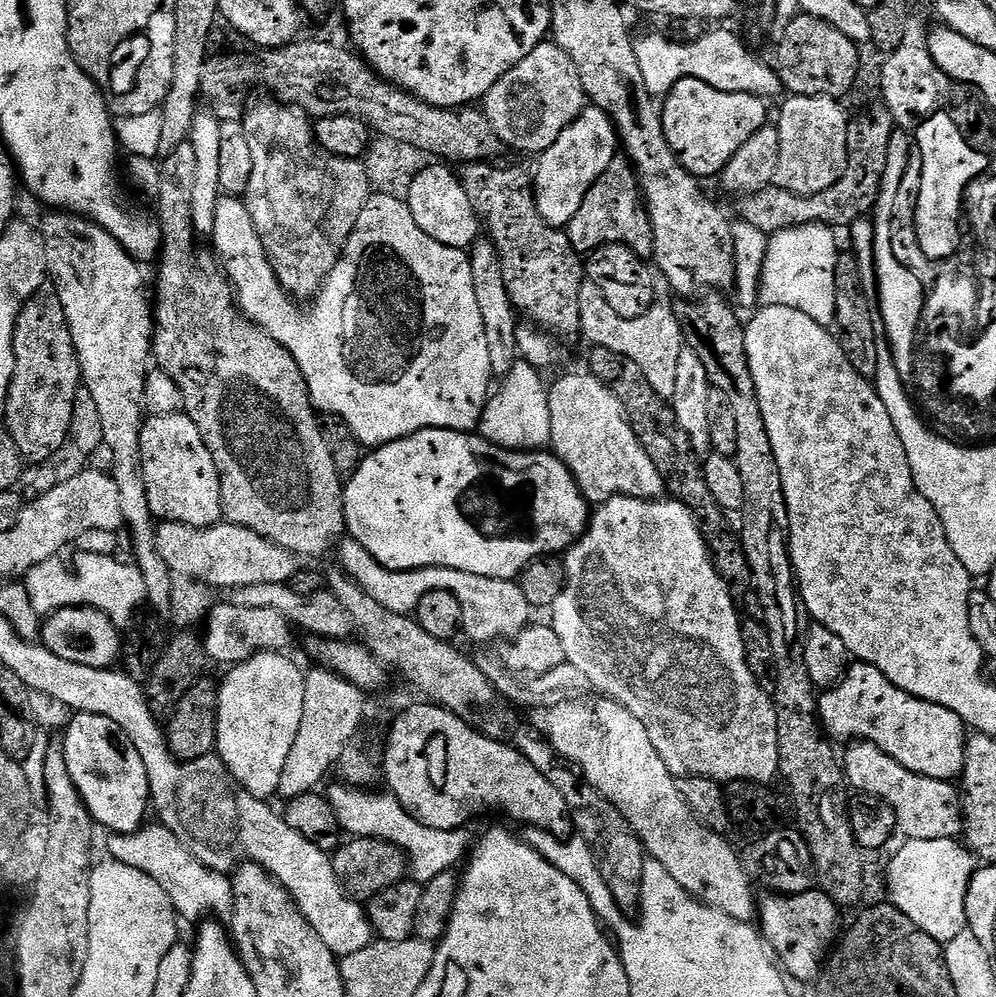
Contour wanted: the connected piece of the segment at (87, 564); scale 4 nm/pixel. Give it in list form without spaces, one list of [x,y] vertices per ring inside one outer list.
[[[73,551],[72,556],[61,554],[46,558],[46,562],[38,562],[23,577],[22,583],[30,596],[30,602],[34,602],[34,608],[37,612],[51,614],[58,611],[61,606],[70,608],[96,608],[103,612],[105,616],[112,619],[118,626],[125,626],[132,620],[132,615],[136,612],[136,607],[146,600],[146,582],[142,582],[142,574],[135,563],[128,562],[123,564],[122,561],[116,560],[115,555],[99,556],[98,554],[86,554],[85,552]]]

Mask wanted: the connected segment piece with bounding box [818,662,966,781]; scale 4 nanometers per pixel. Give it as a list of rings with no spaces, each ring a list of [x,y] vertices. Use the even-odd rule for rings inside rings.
[[[853,663],[839,684],[819,693],[818,703],[820,723],[833,741],[873,744],[906,770],[926,778],[951,781],[964,771],[966,726],[958,714],[911,696],[874,666]]]

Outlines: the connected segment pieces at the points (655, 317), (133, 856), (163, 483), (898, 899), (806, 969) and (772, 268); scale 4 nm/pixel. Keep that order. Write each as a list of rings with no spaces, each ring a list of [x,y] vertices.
[[[586,282],[578,294],[578,310],[580,311],[580,330],[583,339],[589,340],[589,345],[614,350],[614,354],[622,354],[638,362],[638,370],[646,374],[646,382],[654,386],[654,390],[663,400],[671,401],[678,374],[678,358],[686,347],[680,320],[671,307],[653,306],[646,314],[638,318],[624,320],[618,314],[614,314],[610,302],[602,298],[602,290]]]
[[[161,824],[149,826],[141,827],[134,833],[109,835],[107,855],[123,865],[133,867],[141,875],[154,879],[166,892],[171,905],[183,921],[186,919],[197,923],[208,917],[229,917],[233,906],[231,879],[225,873],[210,871],[208,867],[202,866],[169,828]]]
[[[178,411],[161,416],[149,415],[140,427],[140,445],[146,498],[150,502],[153,517],[164,522],[173,520],[191,528],[210,528],[213,524],[221,523],[220,475],[210,450],[206,450],[206,442],[202,442],[198,426],[194,426],[194,422],[187,414]]]
[[[905,839],[904,845],[892,856],[892,861],[888,864],[888,892],[891,903],[896,909],[914,926],[918,926],[930,938],[941,942],[947,942],[958,938],[968,928],[968,914],[966,912],[966,898],[968,897],[968,883],[972,880],[974,871],[974,856],[967,847],[956,845],[955,839],[946,840],[910,840]]]
[[[819,890],[801,892],[798,896],[768,894],[765,897],[765,900],[760,900],[758,904],[758,928],[767,947],[774,953],[775,959],[789,977],[792,975],[796,980],[815,981],[822,971],[822,961],[826,953],[833,947],[838,936],[838,906]]]
[[[807,224],[770,236],[764,274],[760,279],[760,304],[790,306],[802,310],[802,314],[810,314],[814,322],[831,325],[836,318],[836,263],[842,255],[836,236],[837,233],[825,224]]]

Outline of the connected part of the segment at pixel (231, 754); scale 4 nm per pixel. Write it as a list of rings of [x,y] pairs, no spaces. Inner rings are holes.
[[[258,652],[246,662],[227,669],[228,677],[219,681],[220,701],[218,702],[218,734],[215,751],[228,772],[250,794],[261,798],[276,796],[290,746],[302,722],[304,705],[305,669],[300,669],[284,652]]]

